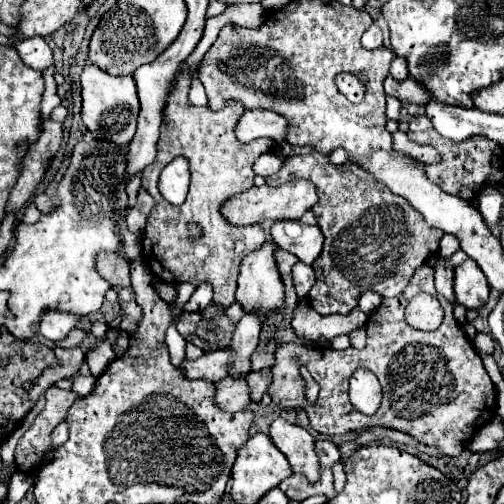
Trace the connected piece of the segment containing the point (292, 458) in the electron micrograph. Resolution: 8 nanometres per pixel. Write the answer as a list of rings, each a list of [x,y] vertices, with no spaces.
[[[276,419],[270,425],[270,437],[286,455],[292,471],[306,475],[310,483],[320,479],[320,461],[314,449],[314,437],[304,427],[288,423],[286,419]]]

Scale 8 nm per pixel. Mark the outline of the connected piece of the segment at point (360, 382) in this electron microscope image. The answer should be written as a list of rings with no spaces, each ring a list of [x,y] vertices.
[[[358,369],[350,377],[350,401],[358,411],[362,411],[366,415],[376,413],[376,409],[380,407],[380,401],[382,401],[382,389],[372,371]]]

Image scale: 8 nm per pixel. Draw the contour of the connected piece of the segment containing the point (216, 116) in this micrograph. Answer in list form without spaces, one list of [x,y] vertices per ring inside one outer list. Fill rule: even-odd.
[[[182,71],[178,75],[174,91],[170,93],[168,105],[164,109],[156,159],[144,169],[142,175],[142,189],[156,199],[156,207],[148,217],[146,235],[142,239],[142,255],[152,273],[166,283],[174,285],[190,281],[194,285],[200,285],[202,281],[210,281],[214,285],[214,303],[226,309],[234,303],[238,265],[242,257],[260,247],[266,237],[260,223],[248,227],[236,227],[228,223],[220,207],[232,195],[254,187],[252,165],[260,155],[276,149],[276,143],[272,139],[254,139],[252,143],[240,143],[234,135],[234,127],[246,109],[240,107],[240,103],[226,103],[220,111],[212,111],[208,105],[192,105],[188,101],[190,81],[192,75],[188,71]],[[178,155],[188,157],[192,183],[186,201],[180,207],[174,207],[166,203],[158,193],[158,177],[166,163]],[[186,223],[198,223],[202,227],[202,237],[196,243],[186,241]]]

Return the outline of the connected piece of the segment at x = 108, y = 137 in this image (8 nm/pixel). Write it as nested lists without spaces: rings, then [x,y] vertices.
[[[86,65],[80,75],[82,81],[82,121],[96,139],[110,141],[116,145],[128,145],[136,133],[136,119],[140,111],[136,85],[130,75],[112,77],[96,65]]]

